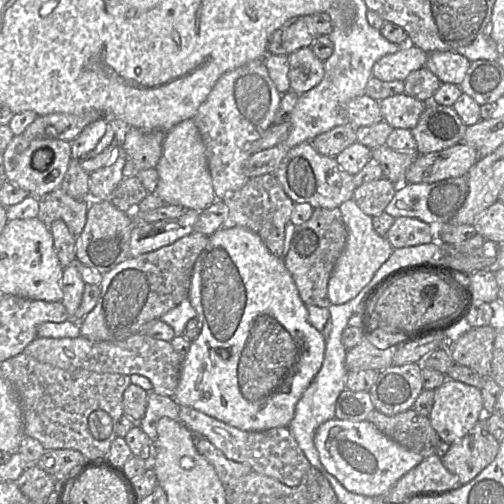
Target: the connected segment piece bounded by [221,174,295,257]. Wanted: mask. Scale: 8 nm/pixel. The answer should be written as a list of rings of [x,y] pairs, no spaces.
[[[265,174],[250,178],[242,189],[227,193],[222,201],[229,210],[228,216],[221,227],[222,229],[237,226],[247,228],[260,236],[273,255],[282,257],[285,226],[290,222],[295,203],[284,192],[281,183],[275,175]]]

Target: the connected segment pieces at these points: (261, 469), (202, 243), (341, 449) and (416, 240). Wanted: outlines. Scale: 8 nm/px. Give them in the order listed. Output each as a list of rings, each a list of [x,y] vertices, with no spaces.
[[[187,406],[179,407],[179,418],[196,438],[207,439],[228,459],[247,463],[253,471],[272,477],[287,486],[297,487],[312,467],[288,427],[245,431]]]
[[[193,232],[173,244],[138,257],[128,256],[103,274],[96,306],[79,323],[80,333],[91,341],[118,342],[138,334],[142,326],[160,319],[188,299],[195,262],[208,242],[208,236]]]
[[[330,419],[317,428],[314,445],[323,466],[347,490],[376,499],[425,458],[392,441],[367,420]]]
[[[398,217],[394,219],[386,238],[393,249],[417,246],[436,240],[436,230],[435,226],[417,218]]]

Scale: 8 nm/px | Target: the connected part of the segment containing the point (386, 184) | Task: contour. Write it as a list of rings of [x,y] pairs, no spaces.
[[[385,177],[357,186],[353,200],[367,215],[376,217],[385,212],[386,206],[394,197],[398,185]]]

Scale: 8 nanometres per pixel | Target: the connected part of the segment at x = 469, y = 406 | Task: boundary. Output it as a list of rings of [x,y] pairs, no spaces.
[[[446,379],[434,390],[434,404],[428,418],[442,441],[449,444],[459,441],[483,416],[481,389],[454,379]]]

